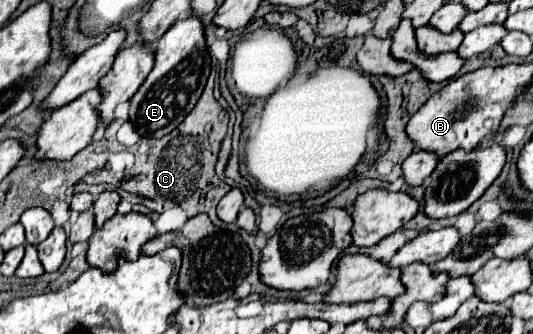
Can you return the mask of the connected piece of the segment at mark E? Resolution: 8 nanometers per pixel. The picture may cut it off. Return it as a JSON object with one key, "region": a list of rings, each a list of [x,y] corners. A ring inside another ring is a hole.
{"region":[[[196,16],[170,26],[154,46],[154,68],[130,100],[130,122],[142,138],[162,138],[170,134],[196,106],[208,74],[210,56],[204,40],[204,26]]]}

